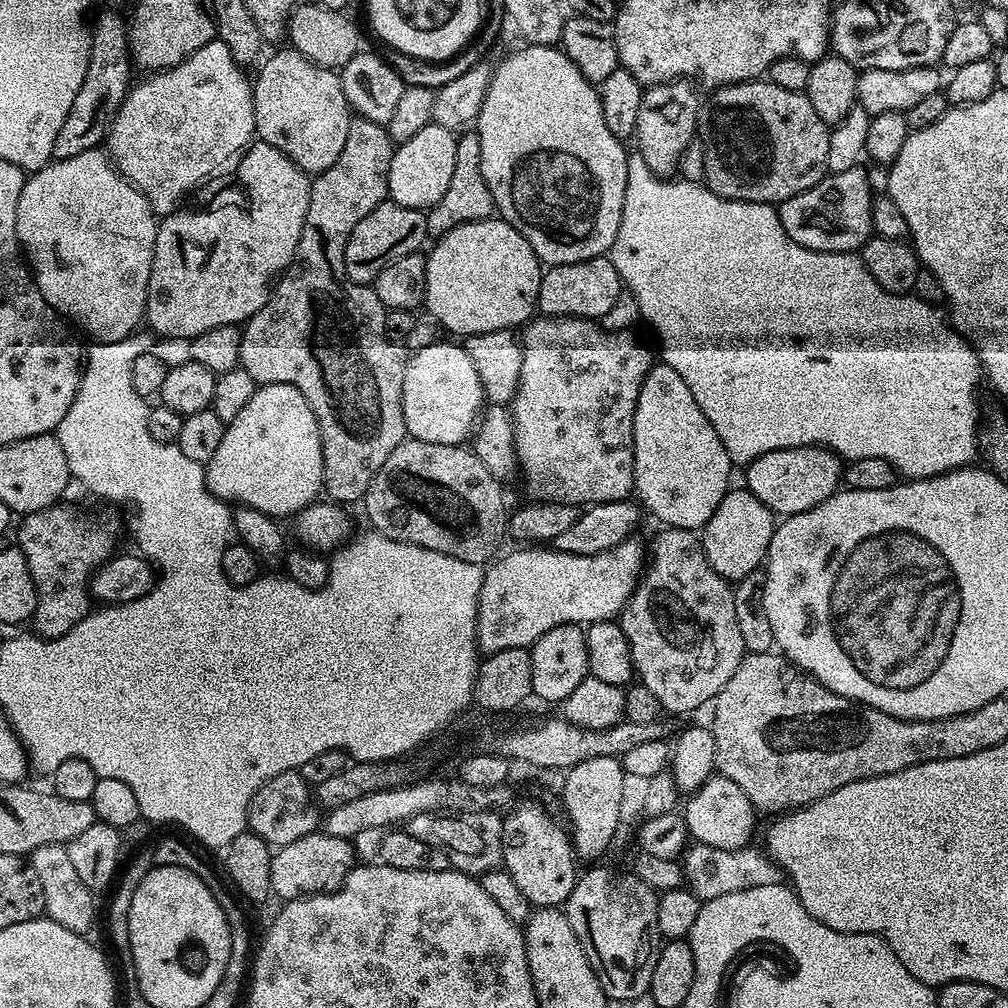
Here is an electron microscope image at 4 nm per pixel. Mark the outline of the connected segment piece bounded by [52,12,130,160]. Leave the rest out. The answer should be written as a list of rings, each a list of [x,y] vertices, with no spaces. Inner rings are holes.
[[[104,12],[97,18],[96,25],[94,23],[91,25],[90,35],[92,38],[90,66],[86,70],[86,78],[82,78],[82,90],[78,90],[74,106],[70,106],[70,114],[66,114],[66,122],[62,124],[62,130],[58,131],[58,138],[54,138],[52,160],[74,158],[74,154],[82,154],[91,148],[101,147],[108,135],[110,118],[116,115],[130,87],[130,79],[128,80],[130,49],[126,20],[116,12]]]

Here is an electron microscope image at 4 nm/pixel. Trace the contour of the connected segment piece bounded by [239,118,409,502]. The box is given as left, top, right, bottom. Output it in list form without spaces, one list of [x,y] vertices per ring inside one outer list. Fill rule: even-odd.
[[[363,118],[353,119],[350,130],[346,134],[346,146],[342,146],[342,154],[338,154],[338,162],[334,162],[334,166],[330,166],[326,171],[319,173],[311,181],[312,193],[306,210],[306,222],[302,226],[302,234],[298,238],[296,259],[284,269],[274,287],[269,291],[268,301],[264,303],[262,310],[258,310],[247,320],[240,334],[239,367],[244,368],[246,374],[250,374],[250,378],[256,380],[257,385],[269,383],[269,380],[273,384],[293,384],[302,394],[302,398],[306,398],[306,402],[310,402],[310,410],[314,410],[316,421],[320,427],[322,458],[324,459],[323,491],[325,493],[329,492],[332,495],[329,497],[336,502],[345,502],[344,500],[363,501],[364,492],[370,486],[374,474],[378,474],[378,470],[382,470],[382,462],[386,462],[386,458],[390,458],[390,450],[394,450],[394,446],[398,446],[406,438],[404,411],[402,410],[402,382],[404,381],[404,367],[408,365],[409,353],[406,351],[404,344],[394,343],[386,334],[386,326],[384,325],[386,309],[383,302],[378,298],[375,287],[353,282],[346,274],[346,266],[344,265],[346,242],[350,238],[354,226],[358,226],[358,222],[362,222],[362,218],[366,218],[366,214],[370,214],[370,210],[374,210],[374,206],[378,206],[384,200],[389,199],[388,171],[390,170],[393,151],[394,141],[388,135],[385,125],[370,122]]]

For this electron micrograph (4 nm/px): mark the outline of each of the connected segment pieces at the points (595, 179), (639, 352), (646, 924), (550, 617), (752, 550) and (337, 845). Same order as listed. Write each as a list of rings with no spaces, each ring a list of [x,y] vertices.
[[[529,44],[520,46],[517,52],[512,52],[500,65],[492,68],[492,79],[488,82],[486,96],[480,103],[480,113],[474,121],[474,131],[480,139],[480,165],[482,178],[486,178],[486,186],[490,186],[490,194],[496,203],[499,219],[506,221],[534,250],[541,265],[555,266],[557,264],[573,264],[583,260],[593,260],[599,256],[611,253],[614,238],[618,238],[618,226],[622,222],[622,202],[626,198],[626,170],[628,169],[629,153],[624,152],[625,145],[606,127],[606,118],[602,118],[599,91],[582,74],[574,62],[556,46],[538,46]]]
[[[550,316],[540,318],[537,324],[531,324],[523,329],[525,332],[524,340],[522,336],[522,366],[519,376],[516,377],[516,393],[512,395],[510,401],[512,436],[516,440],[516,459],[519,471],[524,471],[524,476],[528,479],[528,488],[532,491],[531,499],[536,502],[559,502],[577,506],[629,499],[634,492],[634,446],[632,445],[634,410],[638,406],[638,390],[642,390],[642,382],[650,367],[647,350],[636,348],[634,341],[627,340],[627,335],[606,332],[599,323],[581,320],[578,316]]]
[[[592,868],[585,876],[583,873],[583,875],[577,879],[574,890],[568,899],[566,911],[570,926],[574,926],[574,934],[578,938],[578,942],[582,942],[582,950],[586,950],[586,958],[590,962],[590,966],[594,970],[598,982],[602,986],[604,995],[607,996],[609,1000],[635,1002],[641,999],[641,997],[647,993],[648,987],[650,986],[650,978],[654,974],[654,962],[656,961],[656,956],[660,953],[660,946],[662,943],[662,937],[658,930],[658,892],[656,889],[640,881],[638,876],[633,875],[632,872],[628,870],[625,870],[625,872],[615,872],[612,868]]]
[[[636,538],[623,540],[618,546],[597,556],[557,552],[548,546],[521,548],[524,548],[521,552],[512,552],[509,556],[501,555],[495,562],[487,565],[476,615],[476,646],[481,653],[491,654],[511,648],[531,649],[533,642],[542,638],[546,630],[554,630],[554,626],[563,624],[587,626],[596,620],[619,617],[628,599],[635,592],[646,567],[645,545],[643,548]]]
[[[733,487],[724,495],[722,502],[718,502],[718,510],[714,510],[702,529],[704,553],[710,566],[726,581],[739,582],[746,578],[765,563],[776,526],[774,513],[758,502],[747,487]]]
[[[325,830],[312,832],[298,842],[276,848],[270,862],[271,895],[281,896],[281,901],[298,900],[302,896],[321,896],[323,892],[337,892],[348,871],[357,863],[358,857],[351,839],[331,836]]]

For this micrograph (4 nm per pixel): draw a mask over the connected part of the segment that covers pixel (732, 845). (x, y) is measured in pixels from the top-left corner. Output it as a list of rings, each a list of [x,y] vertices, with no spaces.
[[[713,774],[701,788],[687,797],[688,805],[682,809],[684,824],[688,835],[695,843],[714,846],[718,850],[736,852],[739,848],[749,847],[752,827],[756,824],[757,809],[753,808],[750,798],[730,782],[730,778]]]

